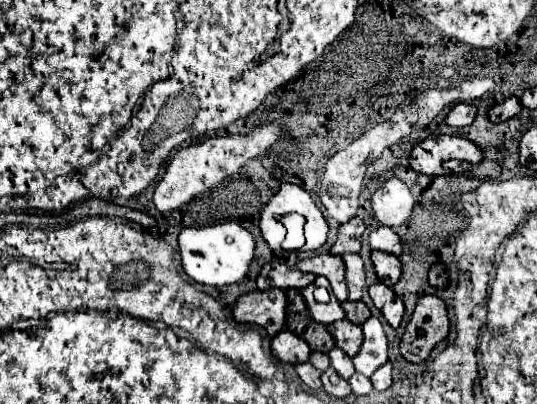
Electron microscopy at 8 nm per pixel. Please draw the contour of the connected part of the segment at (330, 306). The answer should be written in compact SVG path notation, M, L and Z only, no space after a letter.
M318 276L310 286L306 286L306 288L302 290L302 296L304 296L306 304L308 304L308 310L310 310L312 320L316 320L316 322L320 322L320 324L326 324L326 326L332 324L332 322L344 320L346 314L344 314L340 302L334 298L334 294L332 294L330 288L328 288L328 292L330 292L330 302L328 302L328 304L318 304L318 302L314 300L312 292L314 292L314 288L316 288L316 284L330 284L330 282L328 282L326 278Z

